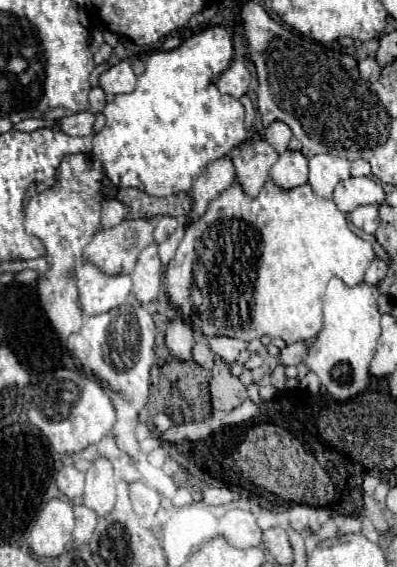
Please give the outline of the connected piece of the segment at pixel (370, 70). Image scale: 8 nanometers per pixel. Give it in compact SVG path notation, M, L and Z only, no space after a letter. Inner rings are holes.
M365 58L365 60L359 60L359 74L363 80L369 80L369 82L375 82L381 74L381 66L375 62L375 58Z

